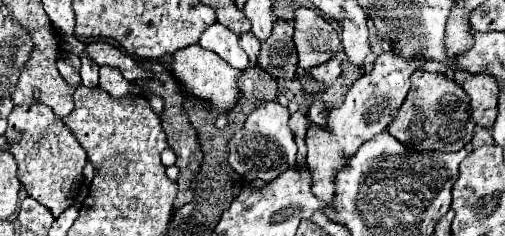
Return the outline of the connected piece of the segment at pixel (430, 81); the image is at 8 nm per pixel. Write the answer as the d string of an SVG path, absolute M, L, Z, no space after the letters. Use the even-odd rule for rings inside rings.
M416 70L412 74L412 88L402 102L396 118L388 126L388 132L406 148L412 150L440 150L456 152L462 150L474 136L474 122L470 114L470 98L444 74ZM436 114L436 118L434 118Z

